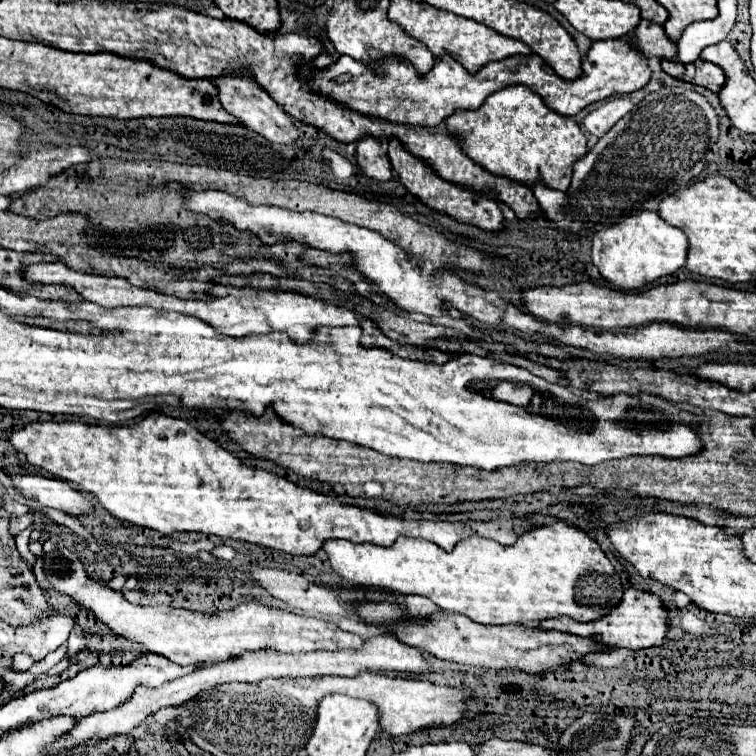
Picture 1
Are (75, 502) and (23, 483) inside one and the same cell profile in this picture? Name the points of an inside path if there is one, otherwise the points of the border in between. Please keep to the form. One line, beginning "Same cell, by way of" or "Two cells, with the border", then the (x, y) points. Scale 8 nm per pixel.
Same cell, by way of (37, 489)

